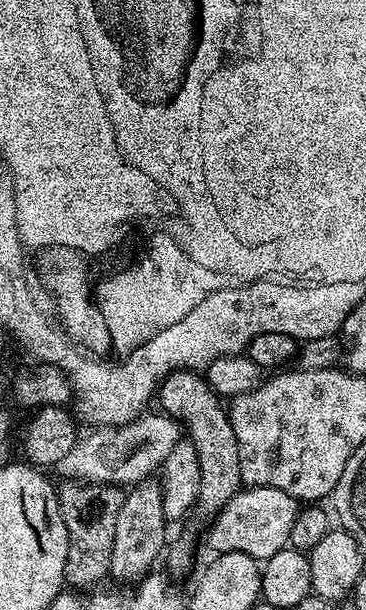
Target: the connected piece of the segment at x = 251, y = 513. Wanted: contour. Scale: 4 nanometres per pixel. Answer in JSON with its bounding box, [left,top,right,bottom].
[207,485,301,562]

